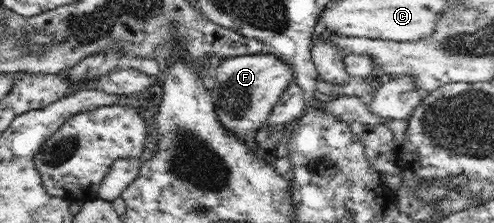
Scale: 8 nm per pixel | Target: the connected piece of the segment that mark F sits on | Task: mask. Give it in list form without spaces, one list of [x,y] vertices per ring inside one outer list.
[[[266,51],[224,58],[215,69],[216,85],[209,89],[209,94],[214,100],[217,116],[228,131],[242,140],[252,137],[260,130],[284,90],[294,83],[292,66]]]

